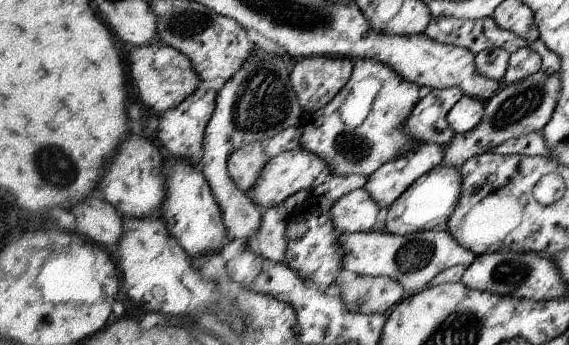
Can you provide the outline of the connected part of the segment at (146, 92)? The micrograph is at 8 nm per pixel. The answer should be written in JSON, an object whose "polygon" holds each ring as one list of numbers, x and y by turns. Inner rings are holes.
{"polygon":[[162,40,150,45,138,45,132,47,130,55,130,75,132,83,138,89,138,97,142,103,146,103,152,111,162,114,168,109,178,107,188,96,192,96,201,82,200,77,194,71,193,62,181,51,163,43]]}

